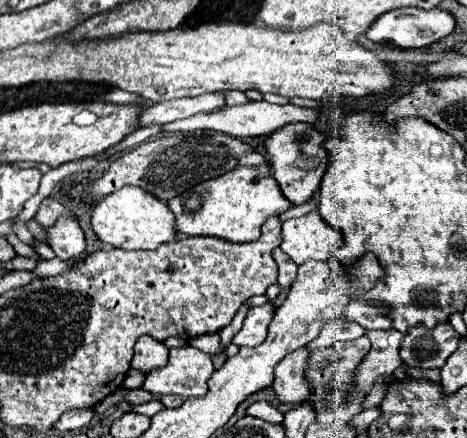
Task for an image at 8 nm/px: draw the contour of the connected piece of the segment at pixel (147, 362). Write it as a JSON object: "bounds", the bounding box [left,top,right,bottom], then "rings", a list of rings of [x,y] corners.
{"bounds":[132,334,168,372],"rings":[[[144,334],[144,336],[138,338],[136,348],[134,348],[132,368],[150,372],[154,368],[164,366],[166,360],[168,360],[168,348],[160,340],[156,340],[156,338],[148,336],[148,334]]]}

